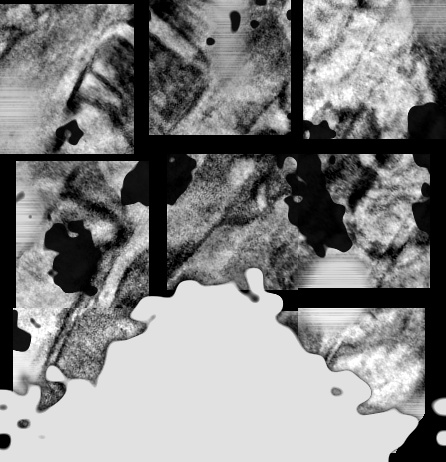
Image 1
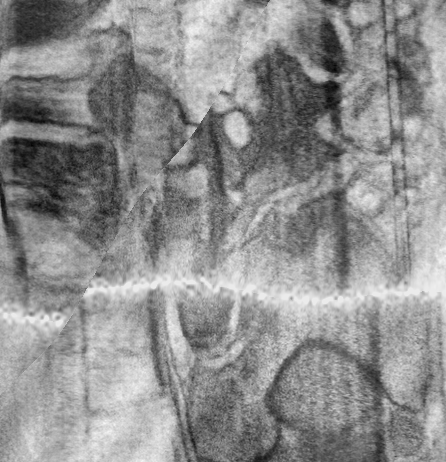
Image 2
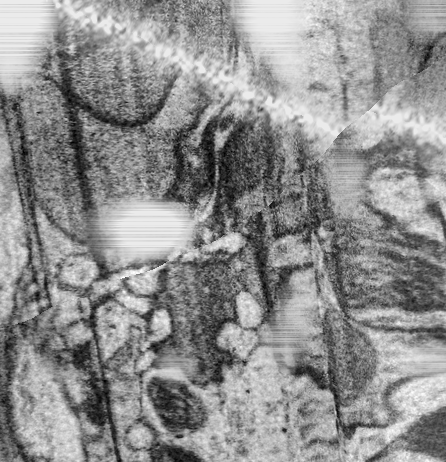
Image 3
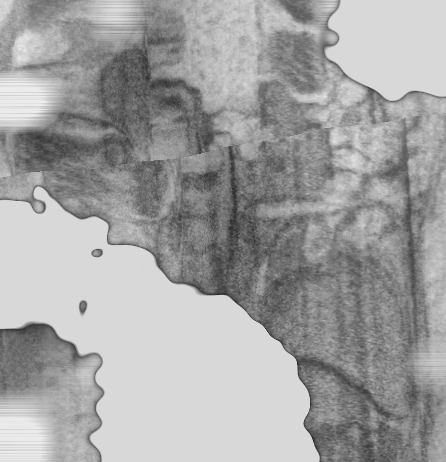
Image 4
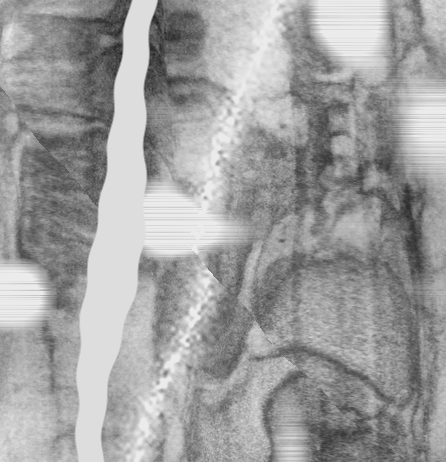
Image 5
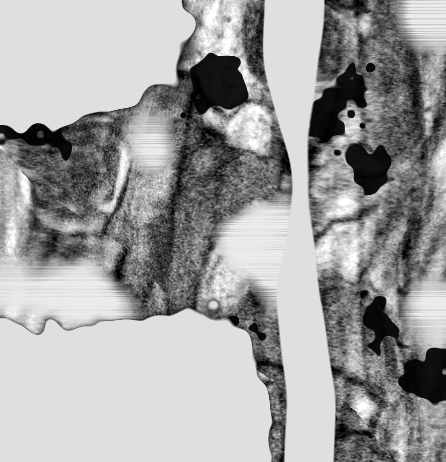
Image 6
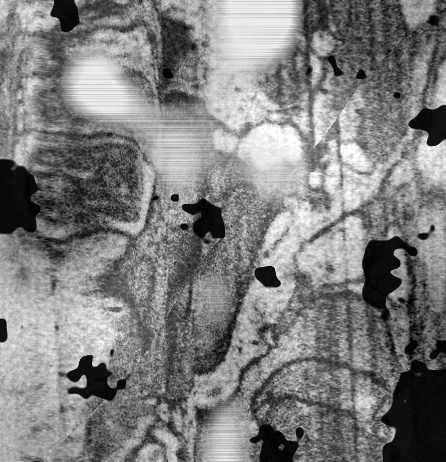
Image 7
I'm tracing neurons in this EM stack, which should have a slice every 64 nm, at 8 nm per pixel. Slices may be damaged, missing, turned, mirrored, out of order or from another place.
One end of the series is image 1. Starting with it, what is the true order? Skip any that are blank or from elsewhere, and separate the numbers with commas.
1, 2, 3, 4, 5, 6, 7

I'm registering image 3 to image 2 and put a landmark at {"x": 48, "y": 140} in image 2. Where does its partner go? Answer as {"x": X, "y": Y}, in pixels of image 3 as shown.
{"x": 410, "y": 312}

